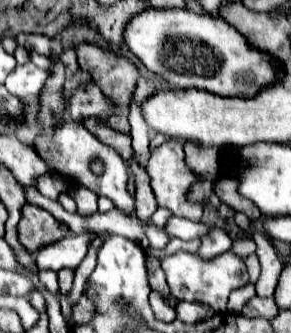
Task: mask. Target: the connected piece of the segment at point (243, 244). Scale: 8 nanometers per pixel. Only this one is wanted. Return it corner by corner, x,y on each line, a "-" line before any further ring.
235,239
231,251
237,253
239,257
247,257
247,255
255,253
255,243
251,239

